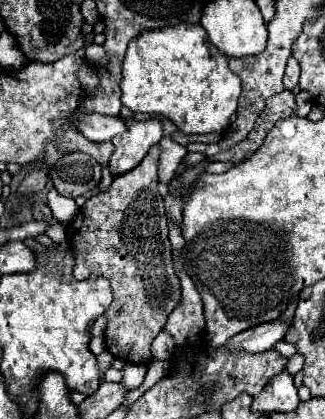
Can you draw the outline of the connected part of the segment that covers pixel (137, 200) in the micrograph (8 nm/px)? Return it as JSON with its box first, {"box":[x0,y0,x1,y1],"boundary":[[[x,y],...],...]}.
{"box":[66,145,180,363],"boundary":[[[154,145],[142,163],[134,167],[132,171],[114,177],[108,191],[98,193],[90,197],[84,207],[76,213],[76,217],[66,225],[68,243],[76,255],[74,265],[74,277],[86,279],[90,275],[102,275],[110,281],[114,301],[106,315],[106,331],[104,341],[106,349],[112,351],[114,357],[126,361],[126,363],[150,363],[152,353],[150,345],[154,337],[164,329],[168,315],[176,309],[180,303],[180,281],[172,267],[172,249],[168,241],[168,227],[166,227],[166,211],[164,211],[164,199],[158,193],[158,157],[160,147]]]}

